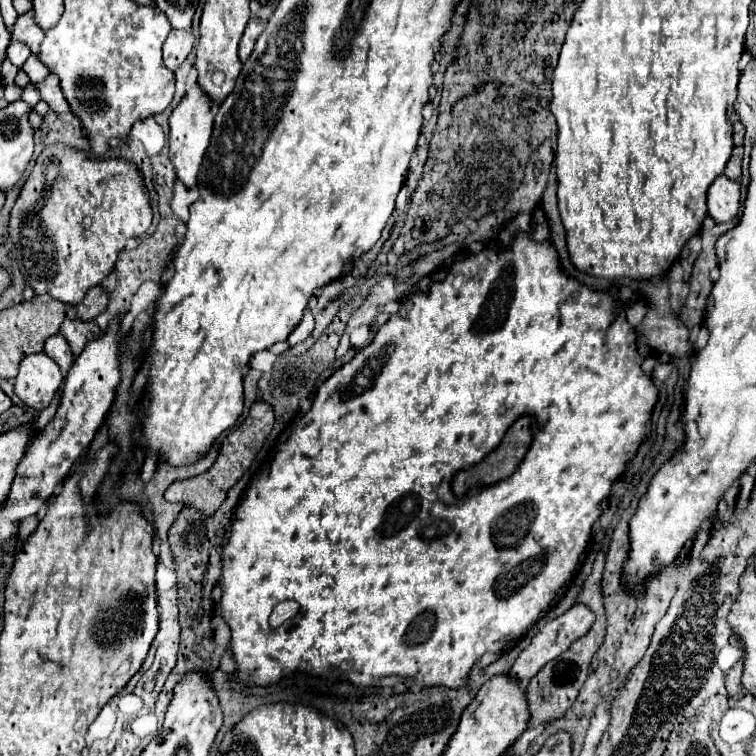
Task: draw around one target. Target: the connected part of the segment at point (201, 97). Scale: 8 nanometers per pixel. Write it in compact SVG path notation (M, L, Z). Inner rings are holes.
M192 85L184 99L178 103L178 107L170 115L170 161L176 167L178 179L186 187L194 187L198 179L198 171L204 159L204 153L210 143L214 127L214 115L212 115L212 99L200 91L200 85Z

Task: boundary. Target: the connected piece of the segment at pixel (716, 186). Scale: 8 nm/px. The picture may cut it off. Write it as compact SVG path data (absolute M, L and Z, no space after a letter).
M720 175L708 189L708 213L716 223L734 219L740 207L740 183Z

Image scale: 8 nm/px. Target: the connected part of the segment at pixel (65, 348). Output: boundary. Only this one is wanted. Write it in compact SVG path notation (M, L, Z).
M58 333L58 335L52 335L48 341L46 341L46 347L44 347L44 353L48 353L62 371L68 371L68 367L72 367L74 363L74 355L70 351L70 345L64 341L64 337Z

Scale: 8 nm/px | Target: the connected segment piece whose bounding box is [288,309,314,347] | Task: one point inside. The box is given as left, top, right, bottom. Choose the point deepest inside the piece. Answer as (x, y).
(304, 328)

